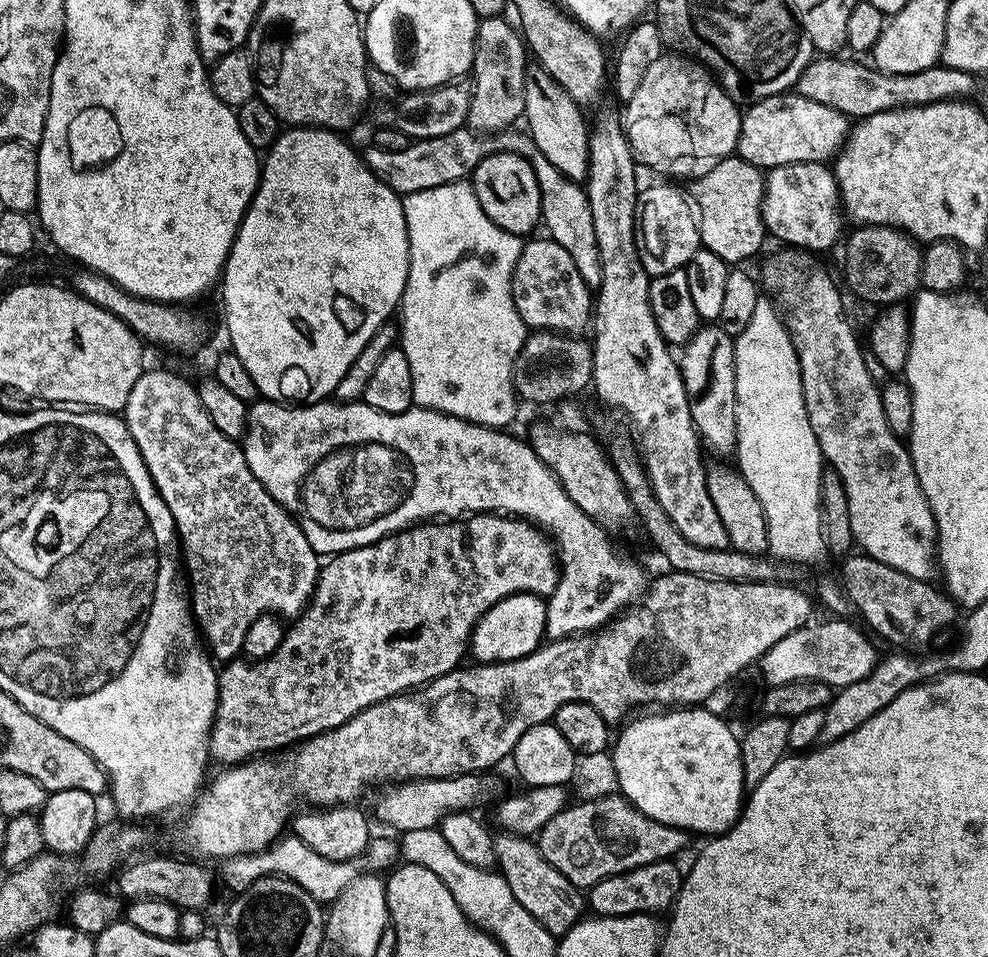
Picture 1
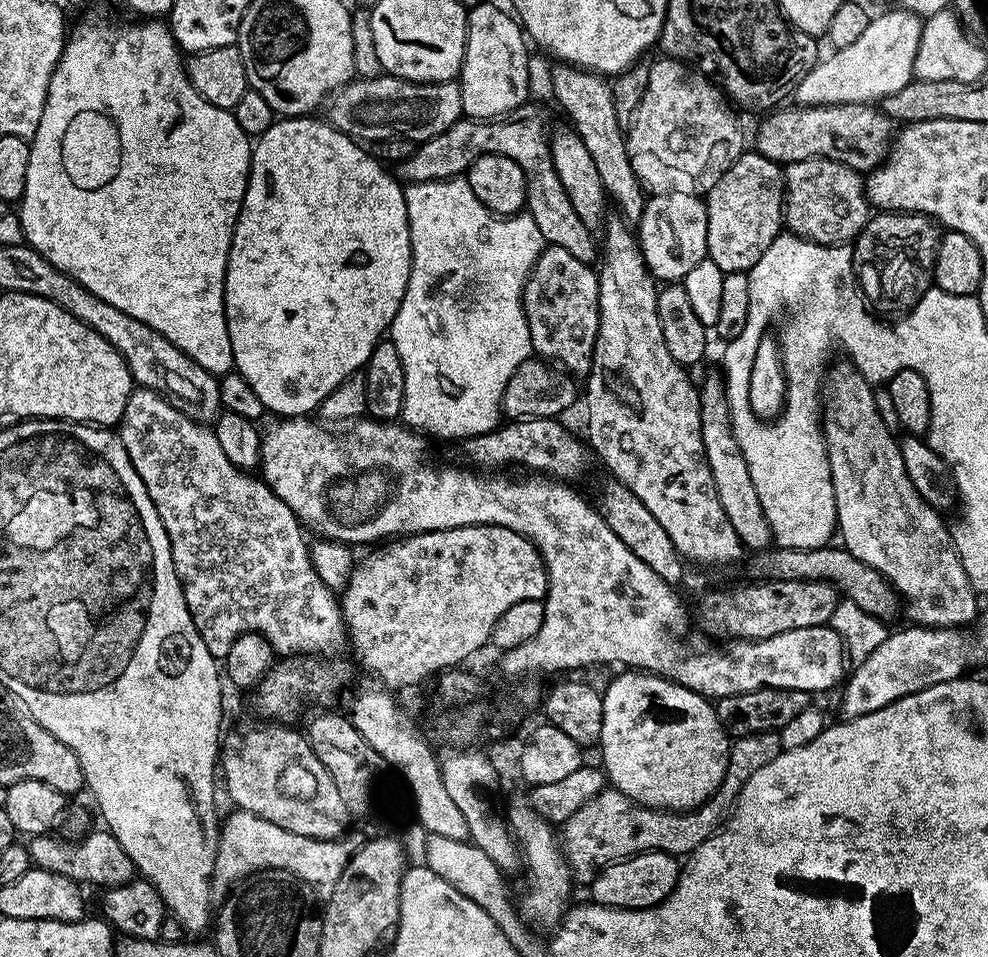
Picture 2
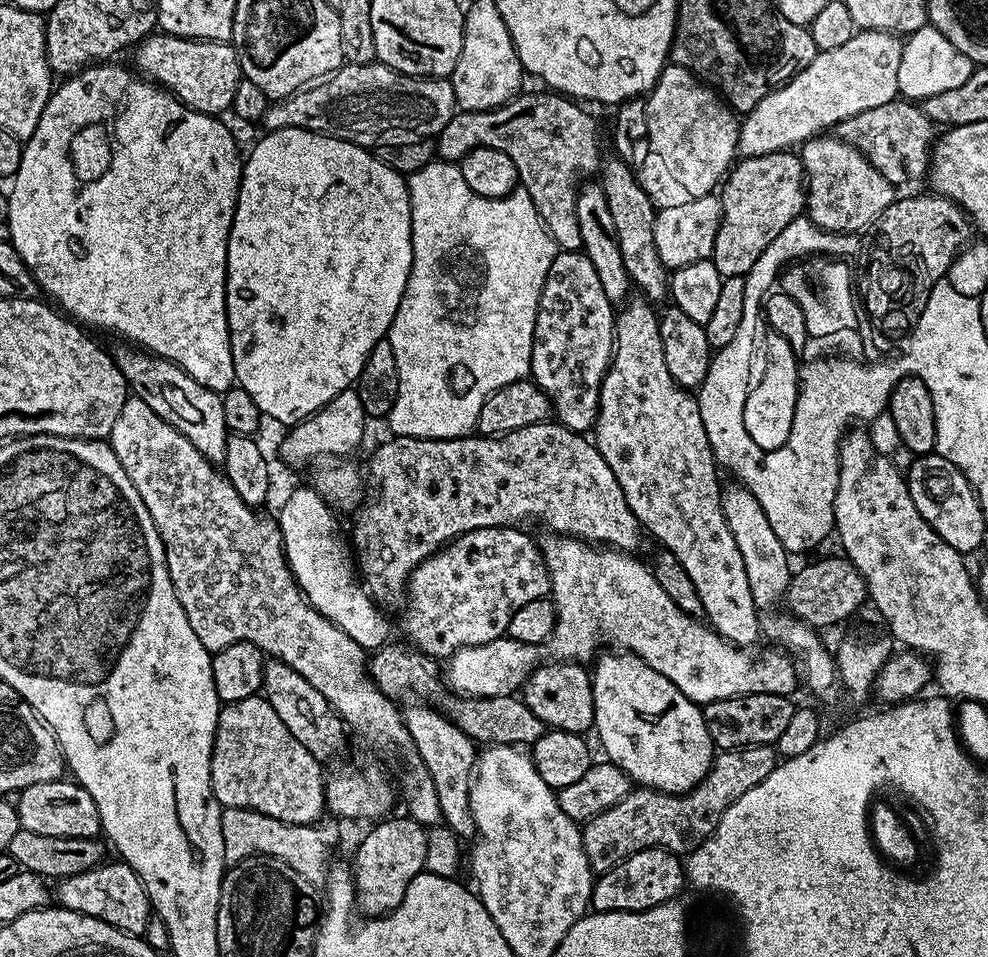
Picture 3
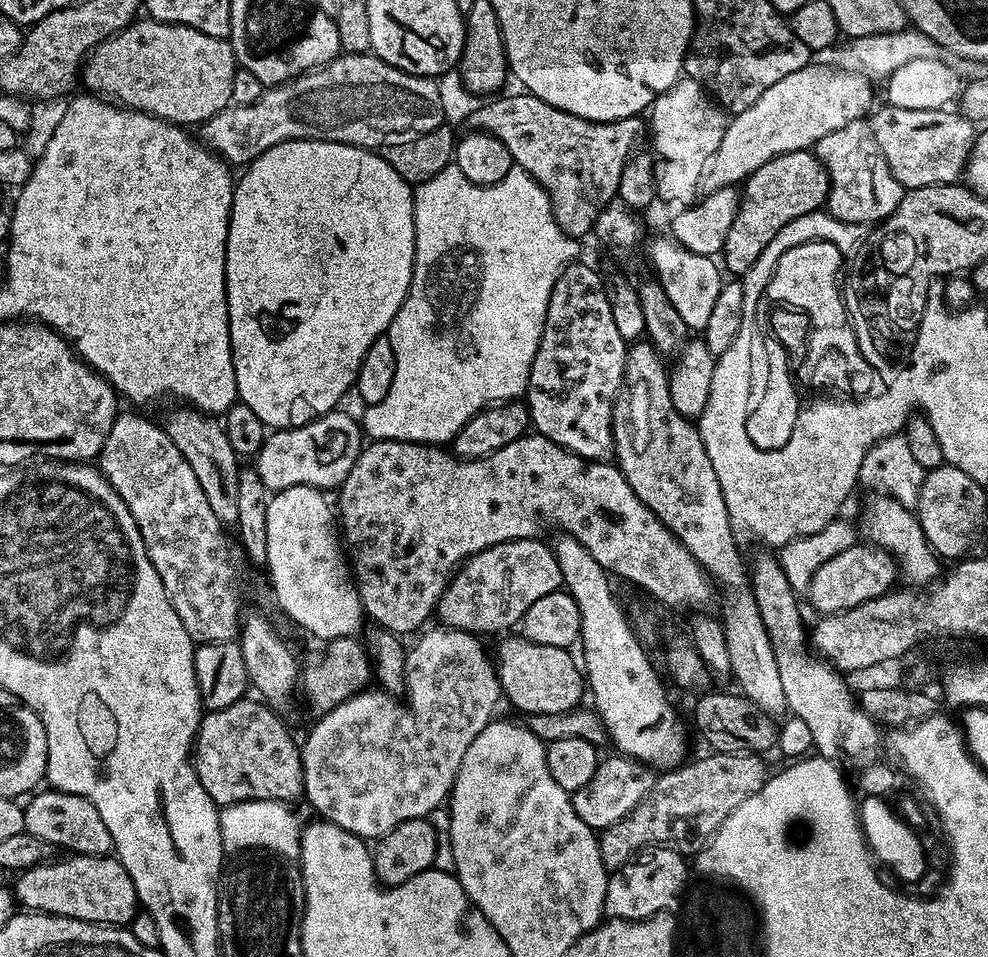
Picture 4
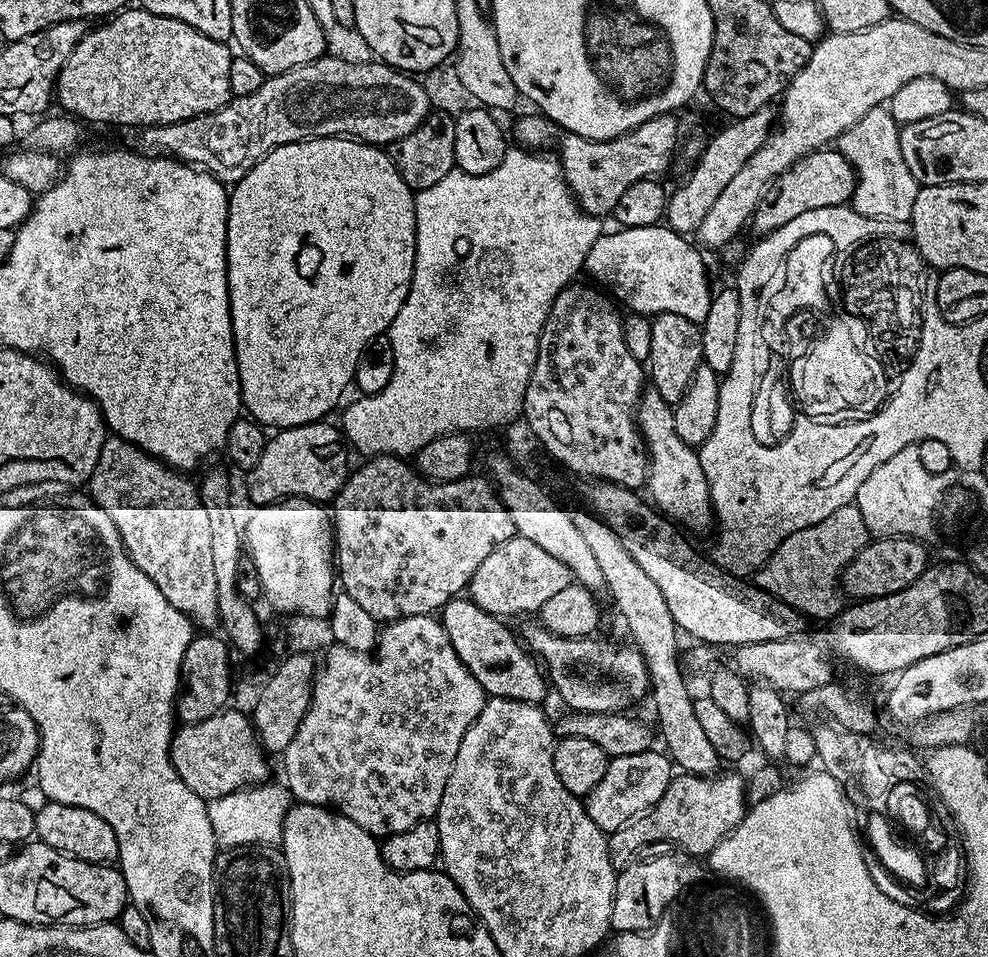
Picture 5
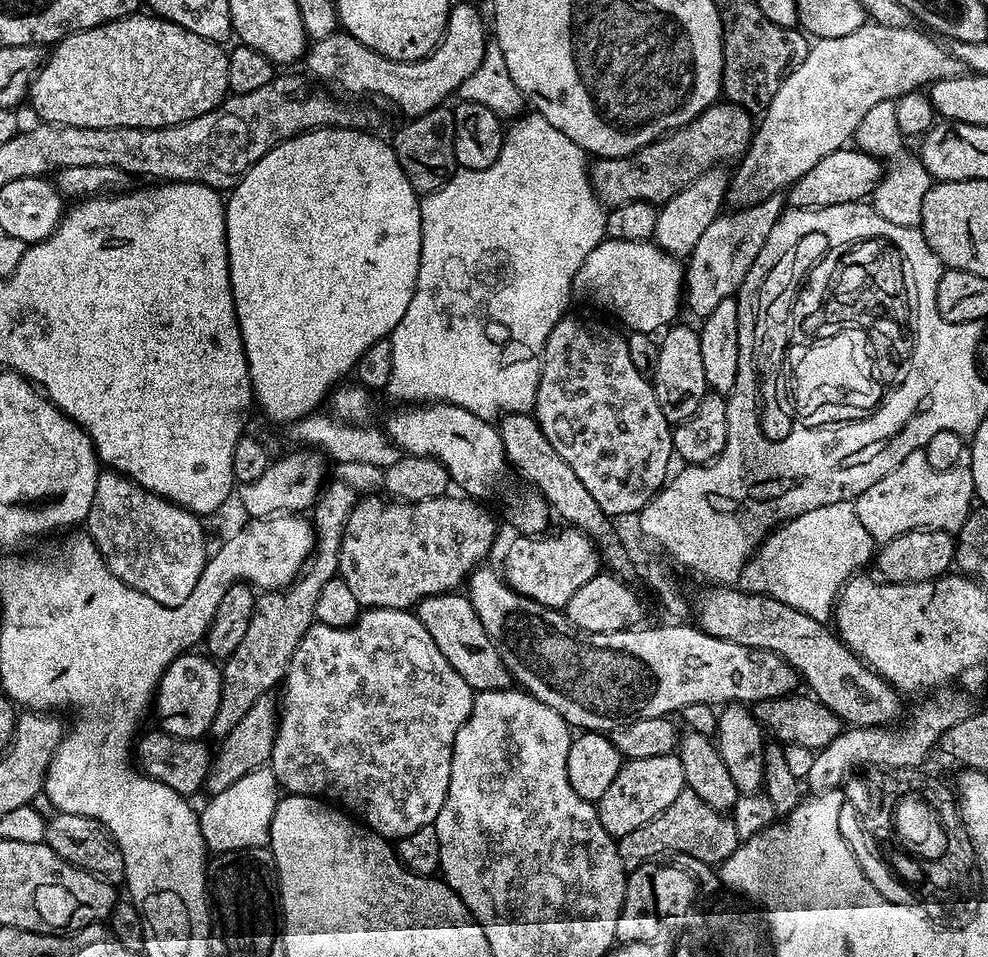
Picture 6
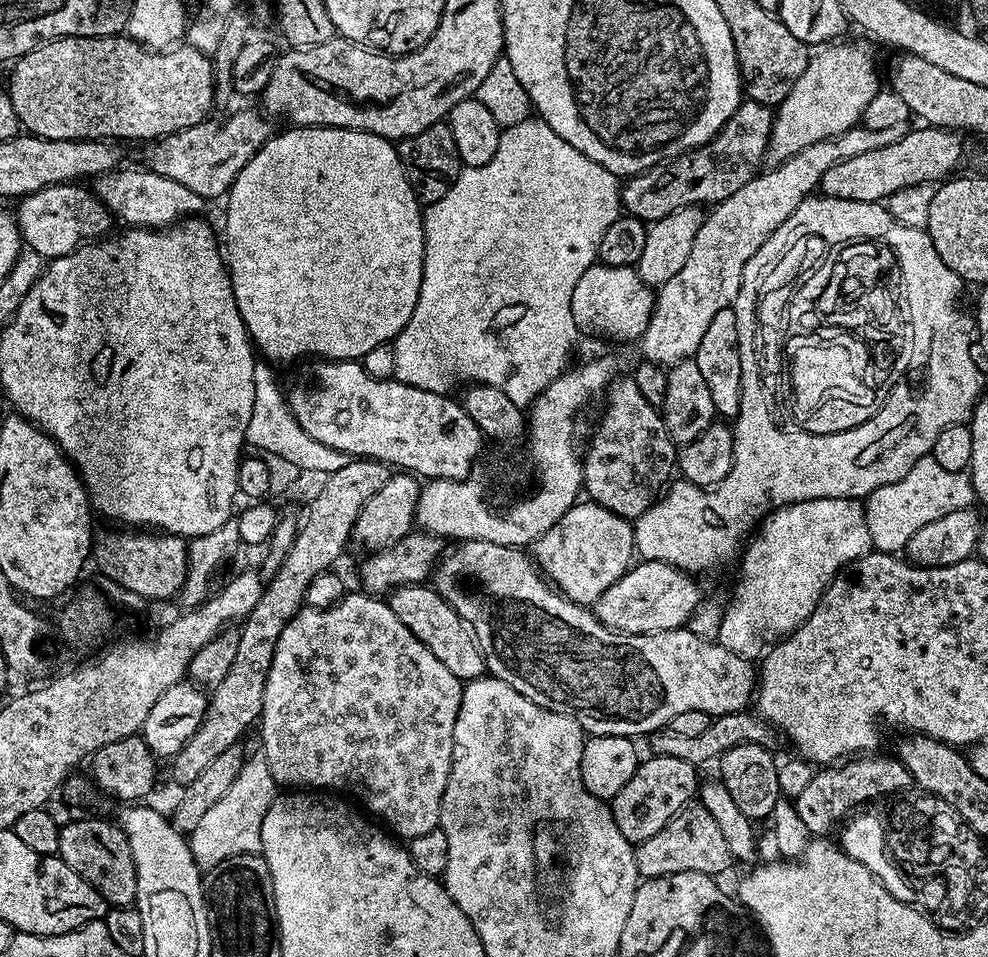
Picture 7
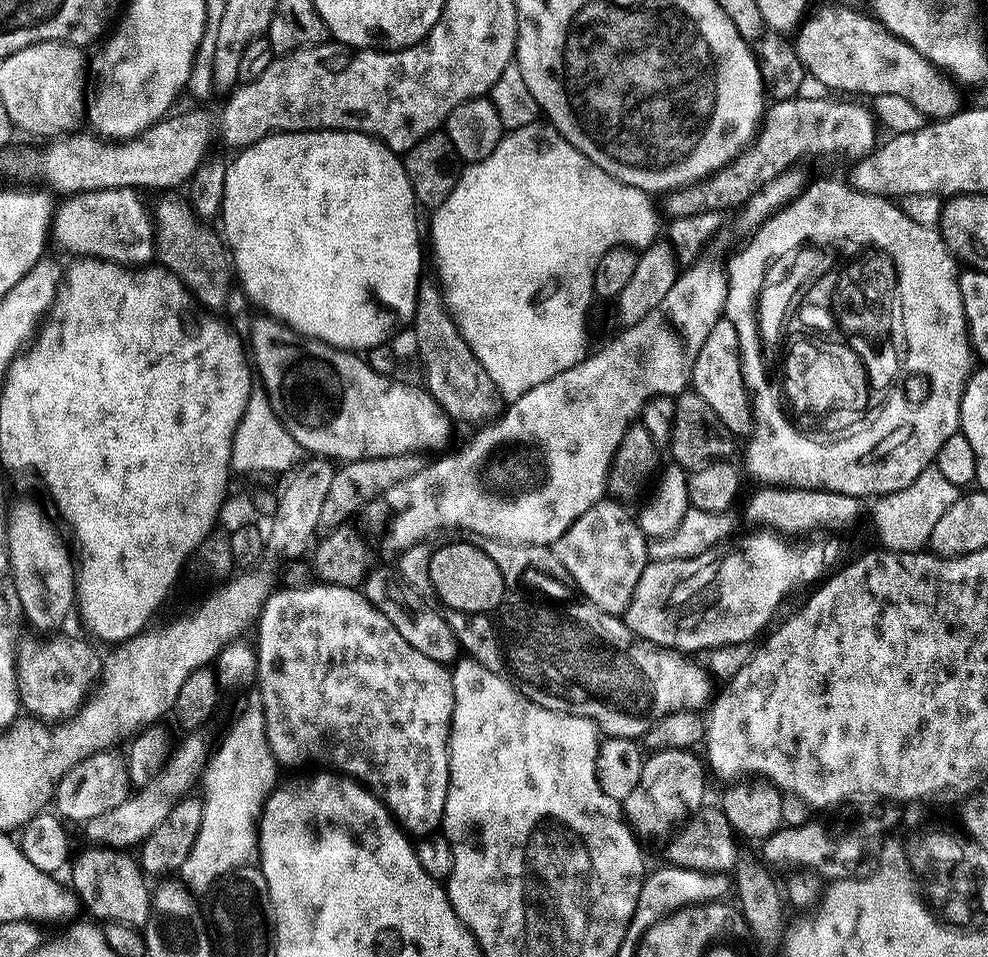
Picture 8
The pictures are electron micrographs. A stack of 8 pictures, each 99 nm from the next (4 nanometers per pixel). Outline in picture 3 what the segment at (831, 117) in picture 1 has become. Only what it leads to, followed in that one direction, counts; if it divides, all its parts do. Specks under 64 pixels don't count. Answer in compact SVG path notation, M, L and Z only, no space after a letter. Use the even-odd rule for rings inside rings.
M897 98L886 106L874 106L874 110L862 110L834 129L837 140L854 146L893 186L908 184L929 175L930 157L934 143L934 125L930 118L913 101Z

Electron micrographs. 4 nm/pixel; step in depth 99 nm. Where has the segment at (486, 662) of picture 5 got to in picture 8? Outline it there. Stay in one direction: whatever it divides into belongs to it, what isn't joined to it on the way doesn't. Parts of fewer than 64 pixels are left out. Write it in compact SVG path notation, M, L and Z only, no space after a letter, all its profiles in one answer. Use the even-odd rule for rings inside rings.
M379 566L373 567L362 581L362 591L364 597L374 606L374 610L382 610L382 614L386 614L386 619L390 621L390 626L394 626L394 630L398 630L398 634L402 634L402 638L406 638L406 642L414 646L414 650L419 650L426 654L426 658L434 658L434 662L445 666L456 663L461 646L450 630L446 618L439 608L399 579L395 571L387 572Z

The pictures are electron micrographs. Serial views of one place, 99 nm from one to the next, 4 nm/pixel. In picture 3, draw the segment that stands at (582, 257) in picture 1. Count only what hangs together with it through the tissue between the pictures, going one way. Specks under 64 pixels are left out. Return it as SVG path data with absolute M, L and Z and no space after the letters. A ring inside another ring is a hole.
M551 90L540 91L544 92L526 93L525 91L507 104L492 108L489 112L458 110L450 118L450 122L446 122L440 135L435 137L436 151L439 159L459 162L467 152L475 148L502 150L502 154L508 155L510 162L514 162L520 175L519 187L526 189L530 194L530 202L534 202L534 210L538 210L546 230L554 238L557 249L565 252L579 252L583 242L578 228L578 215L575 214L576 195L582 181L591 177L601 167L600 128L596 125L595 118L584 109L587 107L581 106L577 101L561 93Z

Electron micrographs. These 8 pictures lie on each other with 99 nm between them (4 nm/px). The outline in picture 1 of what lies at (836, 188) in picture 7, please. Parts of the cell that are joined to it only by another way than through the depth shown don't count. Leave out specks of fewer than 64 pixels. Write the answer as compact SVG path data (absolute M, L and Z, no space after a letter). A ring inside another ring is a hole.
M733 154L718 160L710 171L691 181L690 199L700 225L700 243L730 266L740 266L766 241L762 222L765 173Z

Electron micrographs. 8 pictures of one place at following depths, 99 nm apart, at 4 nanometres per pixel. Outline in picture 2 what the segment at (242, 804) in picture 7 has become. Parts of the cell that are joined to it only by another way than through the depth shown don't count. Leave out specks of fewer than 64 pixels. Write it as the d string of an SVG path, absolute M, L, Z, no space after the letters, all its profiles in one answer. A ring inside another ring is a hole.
M232 810L228 817L223 817L220 825L220 841L212 871L213 901L223 901L233 885L253 872L263 872L266 868L281 868L293 872L317 894L332 892L338 878L342 878L342 870L346 870L358 847L357 841L348 839L306 838L302 834L282 830L282 826L274 826L274 822L266 822L266 818L256 816L253 812Z

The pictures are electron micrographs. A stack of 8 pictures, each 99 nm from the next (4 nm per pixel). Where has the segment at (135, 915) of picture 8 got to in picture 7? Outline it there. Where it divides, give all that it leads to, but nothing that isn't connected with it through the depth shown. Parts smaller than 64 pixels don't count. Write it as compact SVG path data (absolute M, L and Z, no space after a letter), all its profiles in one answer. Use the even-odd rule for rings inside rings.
M72 820L69 824L61 823L58 855L62 862L66 862L66 866L70 866L70 870L86 878L86 882L90 882L90 886L94 886L94 890L102 894L102 898L109 906L127 908L135 905L138 894L138 874L134 866L134 854L130 854L130 842L120 829L119 823L112 821L111 824L108 820Z

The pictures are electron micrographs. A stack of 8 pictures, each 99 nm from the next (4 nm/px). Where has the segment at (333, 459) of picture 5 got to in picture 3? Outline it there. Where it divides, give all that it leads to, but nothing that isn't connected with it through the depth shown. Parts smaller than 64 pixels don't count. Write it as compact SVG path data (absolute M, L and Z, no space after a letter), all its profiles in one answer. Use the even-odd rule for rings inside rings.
M355 387L342 390L342 394L338 394L334 399L315 412L313 416L306 420L301 420L299 424L287 429L288 437L280 444L280 456L292 468L300 468L303 464L308 464L311 460L320 460L323 456L340 456L336 458L344 458L347 452L352 452L364 440L364 423L366 417L364 407L362 406L362 398L358 398Z

